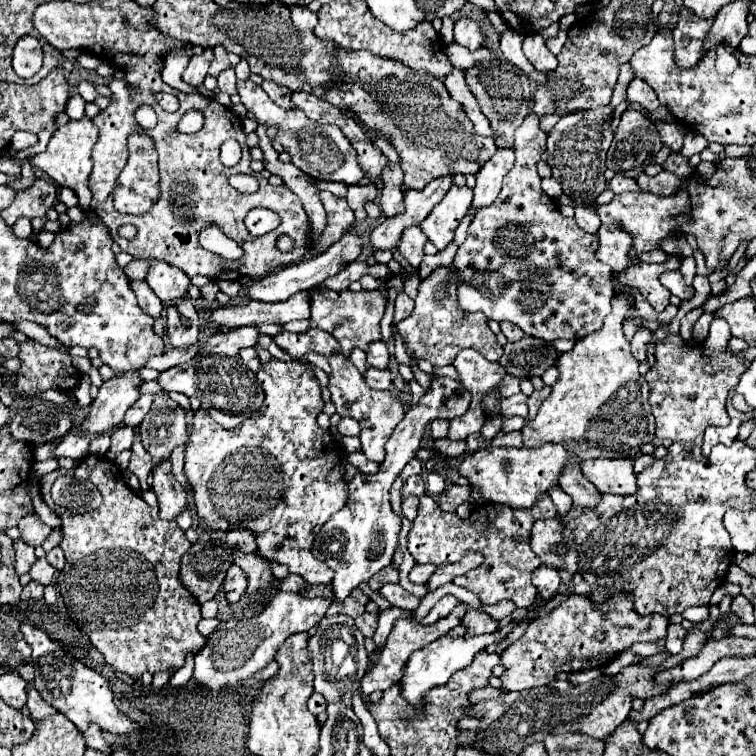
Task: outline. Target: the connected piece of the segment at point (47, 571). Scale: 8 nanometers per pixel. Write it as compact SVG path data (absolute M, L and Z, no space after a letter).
M38 558L32 568L30 568L30 578L40 582L42 586L48 586L52 584L52 578L54 578L54 568L46 562L46 558Z

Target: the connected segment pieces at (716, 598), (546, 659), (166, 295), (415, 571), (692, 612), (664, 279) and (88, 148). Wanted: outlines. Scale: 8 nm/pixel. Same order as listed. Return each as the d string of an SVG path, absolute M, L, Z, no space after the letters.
M730 582L722 583L711 596L710 605L718 605L720 601L727 595L732 597L740 594L741 588L738 584L732 584Z
M586 594L568 596L548 616L534 618L524 636L504 650L502 664L506 672L502 674L502 686L510 692L524 690L544 686L560 672L600 668L634 642L666 640L666 628L666 616L640 616L636 608L632 608L632 596L612 596L604 608L596 608Z
M156 260L146 276L146 282L150 284L150 288L154 290L154 294L164 302L176 302L176 300L184 300L188 298L188 286L190 286L190 278L180 272L178 268Z
M414 564L414 568L410 570L408 578L414 584L426 584L428 578L434 574L434 570L436 570L434 564Z
M708 606L688 608L682 616L684 616L686 620L690 620L690 622L704 622L704 620L708 620Z
M680 270L660 274L660 282L662 282L672 294L676 294L680 300L688 300L688 298L692 298L692 294L694 294L694 288L690 288L690 286L684 284L684 278L682 278Z
M82 118L82 120L70 120L68 124L60 126L50 142L48 142L48 148L46 152L42 154L36 154L32 158L32 164L46 172L58 186L62 188L70 188L76 192L76 196L80 198L80 206L82 208L88 208L90 204L90 190L88 190L88 174L92 170L92 160L90 160L90 154L92 154L92 148L98 140L98 128L92 124L90 118Z

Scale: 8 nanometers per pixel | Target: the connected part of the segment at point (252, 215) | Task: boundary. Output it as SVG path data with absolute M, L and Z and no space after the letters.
M254 208L246 214L246 228L254 236L262 236L270 230L274 230L280 224L280 216L268 208Z

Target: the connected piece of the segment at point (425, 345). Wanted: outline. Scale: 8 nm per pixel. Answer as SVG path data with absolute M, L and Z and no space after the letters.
M452 266L436 268L426 280L420 282L416 306L408 318L396 324L398 332L402 334L408 348L414 352L416 358L426 358L432 366L446 366L452 364L456 354L462 348L474 348L484 354L486 360L500 360L502 346L496 342L496 334L488 326L488 318L482 312L470 314L462 312L456 304L456 286L458 276Z

